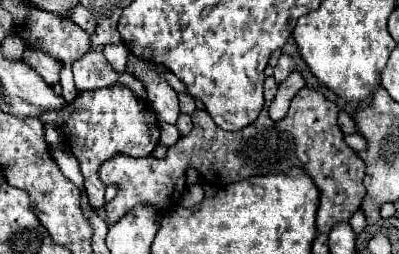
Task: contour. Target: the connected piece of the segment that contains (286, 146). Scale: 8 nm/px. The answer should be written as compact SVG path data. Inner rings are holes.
M268 77L264 83L266 107L252 125L240 131L232 133L220 129L204 109L196 109L192 113L194 129L190 131L190 135L180 137L172 147L168 147L164 159L156 159L154 155L140 159L118 155L106 161L100 169L100 179L106 185L118 187L116 197L106 205L108 221L116 223L136 203L150 203L158 209L174 207L180 201L188 165L196 167L204 179L214 179L214 183L222 187L254 175L268 175L286 171L290 167L300 167L314 179L320 189L320 209L316 219L318 233L328 233L336 223L348 221L360 209L360 203L364 199L364 161L342 139L342 131L336 123L336 103L326 99L322 93L304 87L292 97L286 119L274 123L268 117L268 105L274 99L276 89L276 79Z

